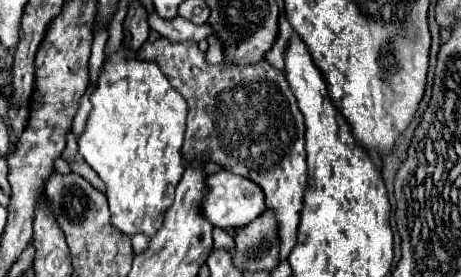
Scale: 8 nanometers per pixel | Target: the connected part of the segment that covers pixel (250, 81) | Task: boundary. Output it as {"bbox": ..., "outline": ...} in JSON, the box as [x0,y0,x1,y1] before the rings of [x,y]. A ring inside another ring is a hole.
{"bbox":[139,38,307,260],"outline":[[[159,38],[157,42],[145,42],[139,52],[141,60],[157,60],[163,74],[169,78],[171,86],[187,100],[187,134],[183,142],[185,160],[191,158],[207,158],[215,164],[221,164],[225,170],[233,174],[241,174],[257,182],[265,192],[267,208],[277,212],[279,236],[281,236],[281,260],[285,260],[295,246],[297,226],[301,220],[305,184],[307,184],[307,164],[305,164],[305,124],[303,114],[297,106],[297,100],[285,80],[285,72],[273,68],[267,60],[259,60],[257,64],[209,64],[207,52],[199,50],[195,40],[169,42],[167,38]]]}

